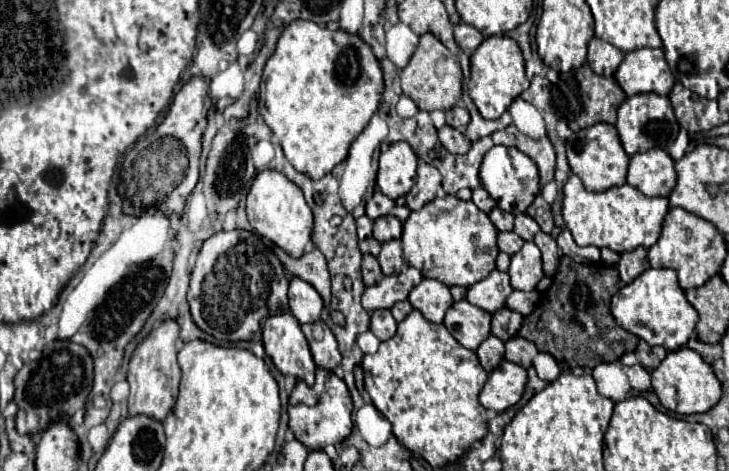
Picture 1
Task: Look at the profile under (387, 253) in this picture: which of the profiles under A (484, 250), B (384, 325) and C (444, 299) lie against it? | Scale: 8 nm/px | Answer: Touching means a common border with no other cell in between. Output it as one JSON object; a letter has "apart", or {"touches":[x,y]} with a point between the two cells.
{"A":{"touches":[402,253]},"B":"apart","C":"apart"}

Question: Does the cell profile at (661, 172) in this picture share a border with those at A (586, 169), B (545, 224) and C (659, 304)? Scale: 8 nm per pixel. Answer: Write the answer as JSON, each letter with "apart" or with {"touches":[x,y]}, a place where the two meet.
{"A":{"touches":[627,169]},"B":"apart","C":"apart"}

